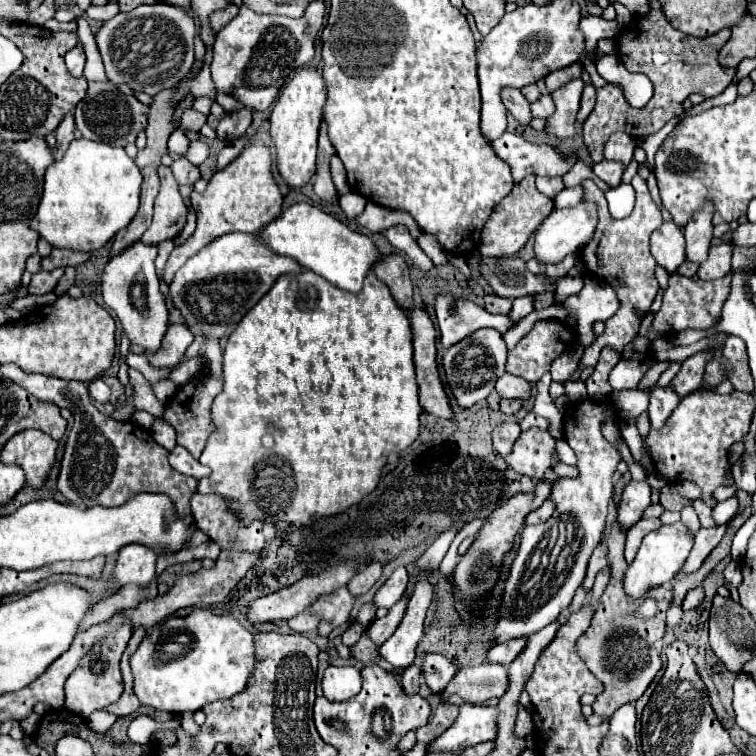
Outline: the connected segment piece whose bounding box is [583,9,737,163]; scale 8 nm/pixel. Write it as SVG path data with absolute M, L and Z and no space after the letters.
M649 9L645 17L633 17L629 25L619 33L619 57L629 71L649 77L649 81L653 83L653 97L645 107L637 109L627 103L619 85L607 85L603 91L597 89L595 109L583 125L583 137L591 159L595 163L603 161L603 147L609 135L615 131L625 131L635 139L637 135L647 137L651 133L657 133L669 119L683 111L683 101L691 93L699 93L703 97L721 95L737 73L737 67L723 67L719 63L719 51L729 41L729 37L731 29L721 29L715 35L703 39L685 35L683 31L671 27L663 11L657 9Z

